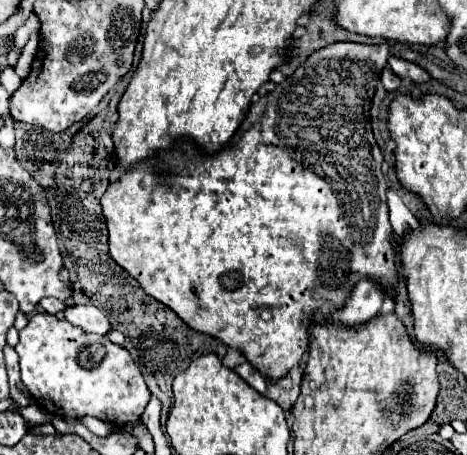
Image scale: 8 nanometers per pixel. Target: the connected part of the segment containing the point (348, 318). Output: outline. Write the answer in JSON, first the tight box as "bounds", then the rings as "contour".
{"bounds":[338,279,384,327],"contour":[[[364,279],[354,287],[344,309],[338,311],[338,319],[344,327],[358,327],[374,319],[380,313],[382,303],[384,303],[384,295],[380,295],[380,287]]]}

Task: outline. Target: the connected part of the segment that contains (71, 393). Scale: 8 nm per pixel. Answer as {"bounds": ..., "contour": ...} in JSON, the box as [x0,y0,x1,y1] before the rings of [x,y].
{"bounds":[16,313,152,427],"contour":[[[36,313],[30,317],[28,325],[20,331],[16,353],[20,355],[22,383],[36,399],[36,405],[56,417],[78,419],[84,415],[92,415],[112,427],[126,427],[128,423],[140,419],[152,397],[144,383],[144,377],[140,375],[140,369],[124,347],[114,345],[104,335],[86,333],[80,327],[70,325],[66,319],[56,319],[48,313]]]}

